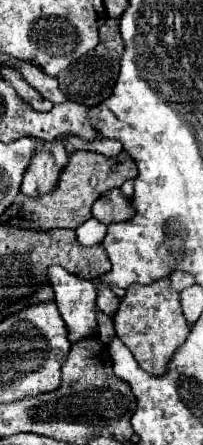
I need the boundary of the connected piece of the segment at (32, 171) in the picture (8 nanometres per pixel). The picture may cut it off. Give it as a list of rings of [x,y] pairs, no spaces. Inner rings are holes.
[[[60,141],[38,143],[40,149],[36,149],[36,155],[32,157],[20,189],[26,197],[40,197],[44,193],[52,193],[52,189],[56,189],[56,179],[60,179],[64,163],[68,163],[68,153]]]

